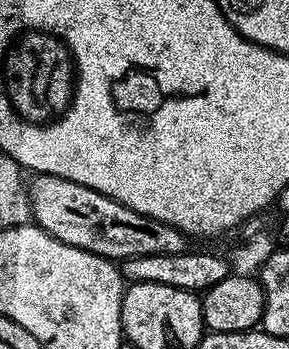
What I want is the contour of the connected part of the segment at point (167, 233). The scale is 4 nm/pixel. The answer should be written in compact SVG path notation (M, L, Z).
M37 174L28 181L27 187L32 219L47 230L47 234L59 238L59 242L67 242L67 246L105 256L114 262L136 256L186 251L187 237L175 226L147 218L147 214L139 214L79 182L71 182L62 176Z

